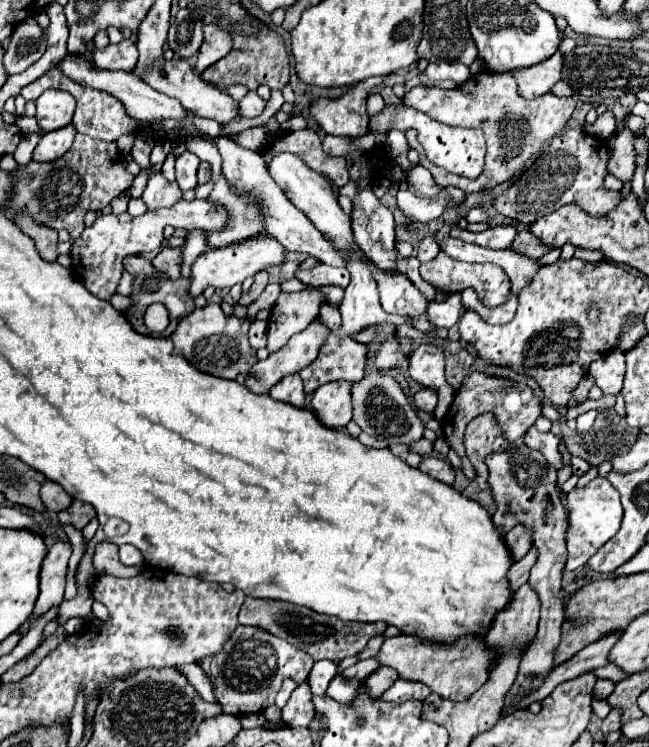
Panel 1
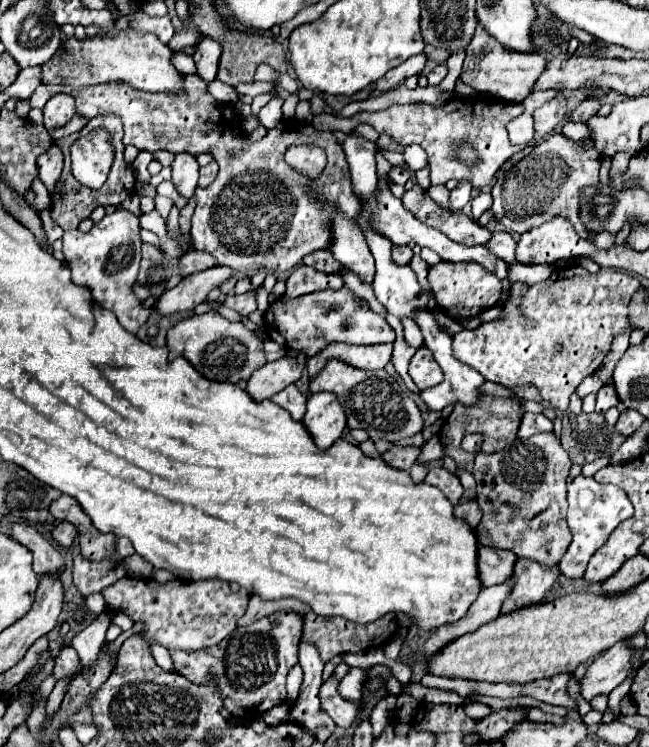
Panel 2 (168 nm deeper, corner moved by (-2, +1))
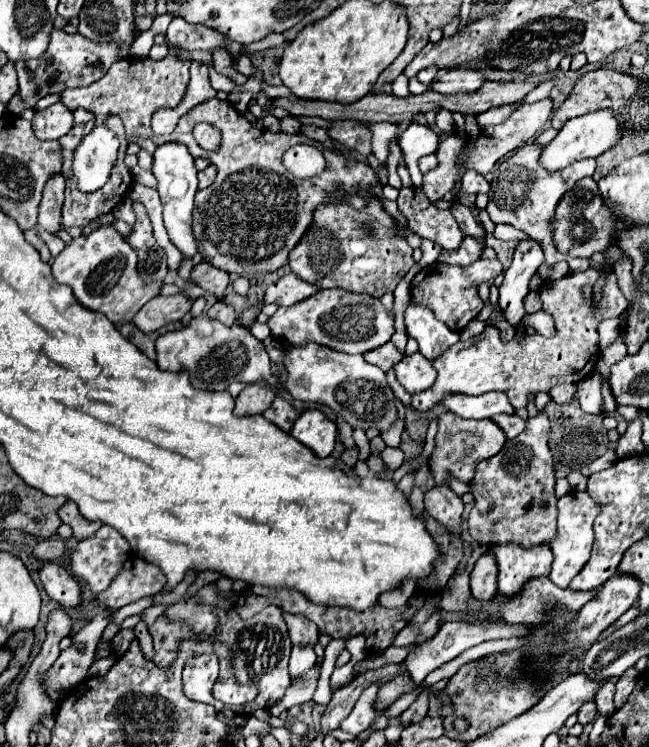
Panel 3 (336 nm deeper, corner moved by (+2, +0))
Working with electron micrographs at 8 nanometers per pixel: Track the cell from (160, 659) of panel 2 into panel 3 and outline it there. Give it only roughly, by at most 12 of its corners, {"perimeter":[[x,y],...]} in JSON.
{"perimeter":[[140,621],[134,627],[140,649],[146,659],[154,657],[152,635]]}

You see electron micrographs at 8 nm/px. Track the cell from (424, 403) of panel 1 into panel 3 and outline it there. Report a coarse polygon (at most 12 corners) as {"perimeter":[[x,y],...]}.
{"perimeter":[[500,391],[444,395],[440,405],[466,419],[514,413]]}

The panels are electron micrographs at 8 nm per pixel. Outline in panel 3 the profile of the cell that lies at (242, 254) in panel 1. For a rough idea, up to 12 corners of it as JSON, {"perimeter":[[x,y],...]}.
{"perimeter":[[186,293],[154,297],[134,325],[152,333],[180,321],[192,309]]}

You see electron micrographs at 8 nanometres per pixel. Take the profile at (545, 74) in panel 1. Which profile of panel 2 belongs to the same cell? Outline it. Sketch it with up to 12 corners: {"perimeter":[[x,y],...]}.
{"perimeter":[[480,24],[460,82],[522,102],[546,66],[540,54],[504,50]]}

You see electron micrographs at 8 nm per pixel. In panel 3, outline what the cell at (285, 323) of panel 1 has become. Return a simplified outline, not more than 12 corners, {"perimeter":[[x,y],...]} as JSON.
{"perimeter":[[322,289],[278,307],[274,339],[362,353],[394,319],[370,295]]}

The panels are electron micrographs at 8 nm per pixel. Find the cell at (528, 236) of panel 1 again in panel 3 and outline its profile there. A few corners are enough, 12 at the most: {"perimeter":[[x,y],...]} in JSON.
{"perimeter":[[466,237],[456,251],[442,251],[438,261],[470,265],[482,257],[484,241]]}

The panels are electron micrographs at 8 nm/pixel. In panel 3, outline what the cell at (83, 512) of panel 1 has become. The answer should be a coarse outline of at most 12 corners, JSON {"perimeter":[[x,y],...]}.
{"perimeter":[[44,539],[34,547],[40,561],[54,561],[64,553],[64,541]]}

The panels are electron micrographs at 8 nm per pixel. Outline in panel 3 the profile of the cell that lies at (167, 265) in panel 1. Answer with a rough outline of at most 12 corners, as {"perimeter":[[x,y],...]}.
{"perimeter":[[208,261],[194,265],[190,279],[204,291],[224,297],[228,273]]}

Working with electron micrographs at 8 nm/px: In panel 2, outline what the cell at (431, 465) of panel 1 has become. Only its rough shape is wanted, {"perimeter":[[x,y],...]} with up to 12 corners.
{"perimeter":[[432,468],[426,484],[436,486],[456,506],[464,488],[458,476]]}

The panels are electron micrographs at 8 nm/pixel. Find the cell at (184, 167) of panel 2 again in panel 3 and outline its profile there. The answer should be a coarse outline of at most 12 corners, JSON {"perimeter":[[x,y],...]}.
{"perimeter":[[182,143],[160,145],[154,177],[164,225],[194,257],[196,165]]}

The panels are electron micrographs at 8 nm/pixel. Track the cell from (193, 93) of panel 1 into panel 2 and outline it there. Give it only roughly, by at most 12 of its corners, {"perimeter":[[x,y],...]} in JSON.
{"perimeter":[[156,34],[66,38],[42,84],[178,92]]}

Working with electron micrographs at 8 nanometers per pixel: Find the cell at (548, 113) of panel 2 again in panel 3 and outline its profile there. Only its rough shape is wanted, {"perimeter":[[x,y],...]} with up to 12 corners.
{"perimeter":[[552,99],[522,105],[476,139],[438,135],[438,167],[424,175],[430,201],[442,199],[460,169],[490,173],[550,119]]}

